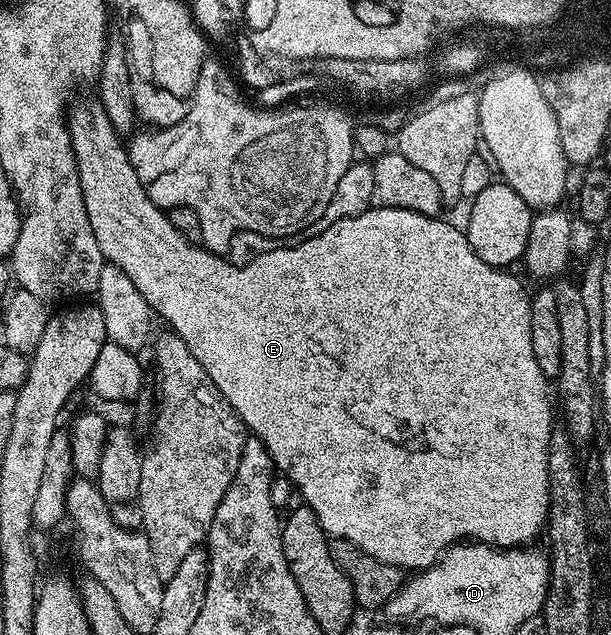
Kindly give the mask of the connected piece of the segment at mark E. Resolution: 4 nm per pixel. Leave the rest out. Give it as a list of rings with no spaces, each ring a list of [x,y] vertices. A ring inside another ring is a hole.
[[[91,99],[91,101],[82,101],[79,105],[69,106],[66,129],[70,132],[70,142],[76,159],[76,171],[80,175],[80,191],[83,192],[84,209],[87,211],[88,220],[92,225],[92,232],[96,235],[96,241],[100,245],[100,251],[103,253],[105,260],[111,265],[120,267],[120,271],[124,271],[124,275],[128,275],[128,279],[132,279],[132,283],[136,283],[136,291],[140,291],[140,295],[144,295],[144,299],[150,305],[151,310],[157,316],[159,313],[164,320],[170,321],[169,328],[172,332],[180,335],[184,339],[184,343],[188,343],[188,351],[192,351],[192,355],[196,355],[200,367],[204,367],[204,371],[210,377],[211,383],[218,388],[220,395],[231,405],[234,412],[242,418],[243,426],[266,446],[268,455],[274,461],[275,470],[281,476],[290,480],[296,493],[302,497],[304,504],[316,515],[316,519],[326,533],[327,538],[352,543],[356,547],[368,551],[368,555],[372,555],[389,565],[396,565],[403,571],[421,571],[428,568],[429,565],[439,560],[447,549],[465,542],[465,537],[471,537],[471,542],[492,545],[496,549],[517,549],[537,542],[534,540],[537,539],[538,532],[541,534],[545,530],[546,519],[550,515],[548,447],[550,446],[550,431],[552,428],[552,422],[550,422],[550,397],[552,401],[552,393],[551,390],[550,393],[546,390],[548,379],[540,371],[540,367],[536,364],[536,355],[532,351],[531,294],[529,292],[526,293],[520,278],[513,277],[510,271],[505,268],[484,263],[484,259],[480,259],[480,255],[476,255],[476,251],[472,251],[465,232],[459,226],[457,229],[456,226],[442,221],[443,218],[441,216],[429,217],[428,215],[420,215],[416,211],[388,209],[385,207],[365,209],[360,215],[352,215],[348,219],[340,219],[336,223],[319,228],[317,232],[310,235],[315,235],[315,237],[307,236],[302,239],[307,239],[307,241],[299,240],[297,243],[286,243],[279,248],[268,251],[268,255],[260,255],[256,259],[252,259],[252,263],[233,265],[225,256],[211,253],[209,249],[201,244],[186,241],[184,235],[180,235],[180,231],[176,231],[176,227],[172,227],[167,210],[162,209],[156,203],[152,203],[152,199],[148,199],[148,195],[144,191],[144,187],[130,162],[127,146],[124,144],[120,134],[112,127],[112,123],[108,119],[108,115],[101,103]]]

